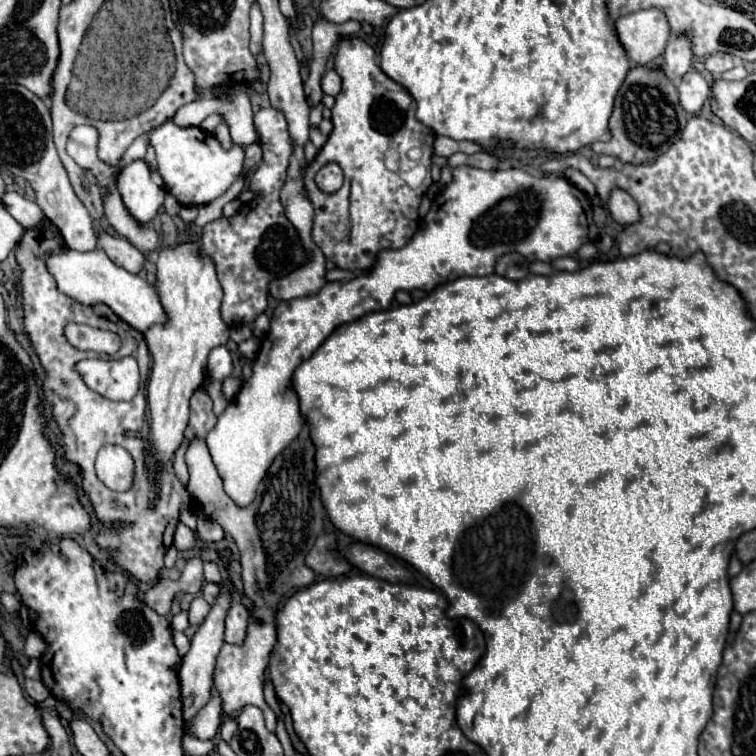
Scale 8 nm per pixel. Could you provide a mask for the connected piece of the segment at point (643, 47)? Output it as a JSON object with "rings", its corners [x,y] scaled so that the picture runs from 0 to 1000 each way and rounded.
{"rings":[[[857,11],[839,19],[828,19],[812,29],[817,50],[828,63],[828,71],[854,87],[878,71],[886,50],[884,24],[873,11]]]}

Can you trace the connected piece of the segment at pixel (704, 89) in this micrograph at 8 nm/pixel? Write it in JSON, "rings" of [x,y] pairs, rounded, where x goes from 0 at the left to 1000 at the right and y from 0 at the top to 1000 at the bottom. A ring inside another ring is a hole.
{"rings":[[[913,93],[910,98],[902,101],[902,106],[897,111],[897,122],[899,122],[902,143],[913,151],[923,151],[939,124],[939,114],[926,95]]]}

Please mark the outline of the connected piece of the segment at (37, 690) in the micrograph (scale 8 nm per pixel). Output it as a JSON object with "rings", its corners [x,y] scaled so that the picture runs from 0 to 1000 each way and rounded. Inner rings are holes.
{"rings":[[[34,899],[34,915],[37,915],[48,929],[58,926],[61,921],[66,921],[66,915],[63,915],[63,910],[56,905],[56,899]]]}

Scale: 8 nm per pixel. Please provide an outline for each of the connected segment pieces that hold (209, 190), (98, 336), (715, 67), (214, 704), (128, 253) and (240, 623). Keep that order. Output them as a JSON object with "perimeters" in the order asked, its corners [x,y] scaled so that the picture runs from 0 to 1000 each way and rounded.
{"perimeters":[[[[222,159],[198,175],[198,188],[206,198],[206,217],[220,251],[243,272],[265,272],[286,265],[320,228],[323,198],[317,193],[296,198],[278,175],[257,167],[241,169]]],[[[90,429],[87,450],[95,452],[95,458],[103,463],[127,463],[151,468],[159,460],[159,447],[151,439],[130,437],[114,429]]],[[[947,69],[947,74],[937,74],[931,85],[939,98],[955,98],[955,95],[971,90],[971,77],[963,74],[963,69]]],[[[283,915],[278,929],[267,937],[267,942],[262,942],[257,955],[251,958],[249,968],[265,979],[275,979],[288,971],[288,963],[291,963],[291,921],[286,921]]],[[[132,304],[127,310],[127,320],[130,320],[130,328],[140,333],[140,339],[161,352],[164,357],[175,360],[175,362],[183,362],[188,349],[190,349],[190,336],[183,333],[167,315],[156,315],[156,312],[148,312],[138,304]]],[[[312,794],[312,799],[302,804],[299,815],[299,849],[320,852],[325,841],[325,828],[328,828],[328,807],[323,804],[323,799],[317,799],[317,794]]]]}

